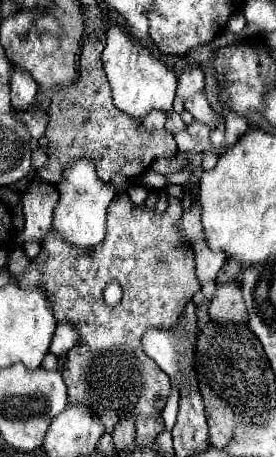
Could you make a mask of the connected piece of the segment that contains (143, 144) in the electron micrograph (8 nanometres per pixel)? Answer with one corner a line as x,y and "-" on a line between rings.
103,30
91,32
81,46
79,78
71,86
59,90
49,106
49,124
45,136
49,138
51,144
51,158
41,170
37,170
37,176
51,184
59,182
63,170
73,160
79,158
93,160
97,176
103,182
109,182
113,174
139,178
153,160
161,156
171,158
177,154
177,144
171,134
167,132
153,134
149,130
143,130
143,124
135,122
133,118
127,118
127,114
123,114
119,108
113,106
109,82
105,78
101,64
103,48
105,48
105,32

